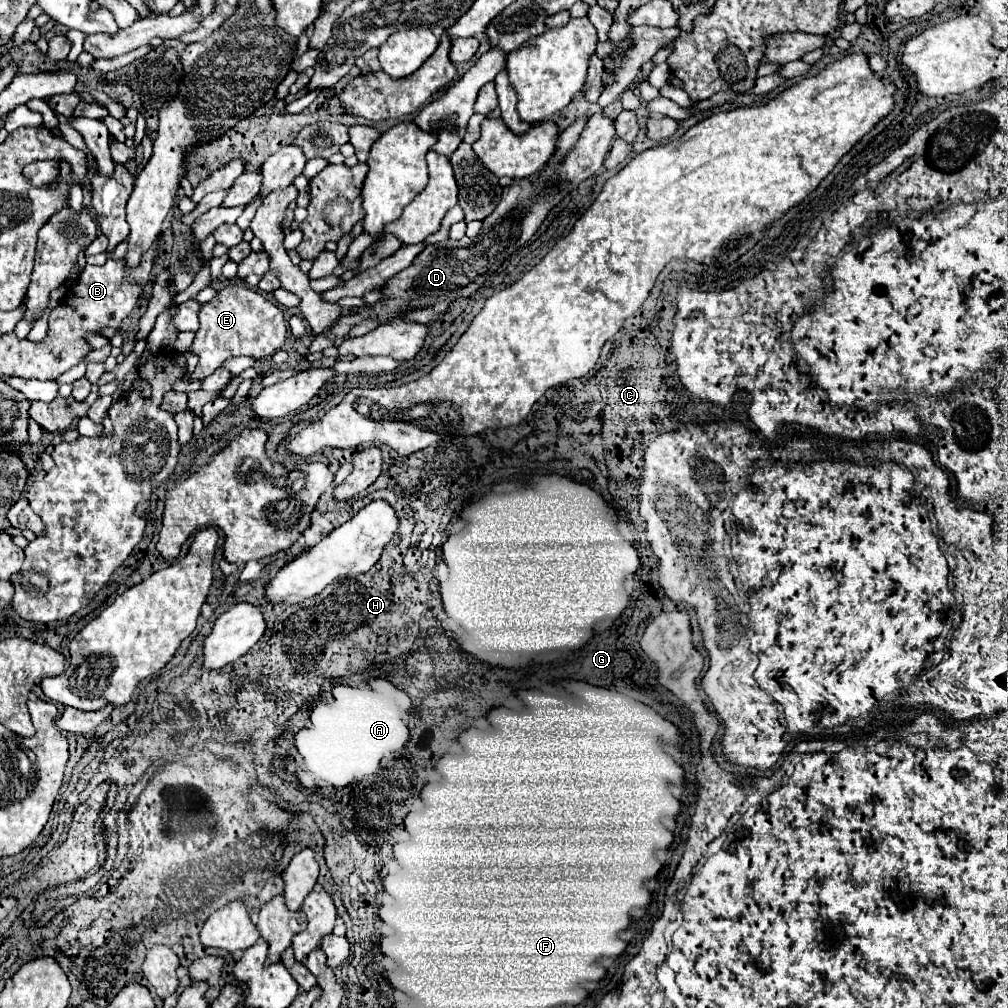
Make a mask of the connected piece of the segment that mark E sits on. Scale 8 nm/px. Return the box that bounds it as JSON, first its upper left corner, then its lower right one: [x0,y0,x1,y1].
[189,286,287,380]

